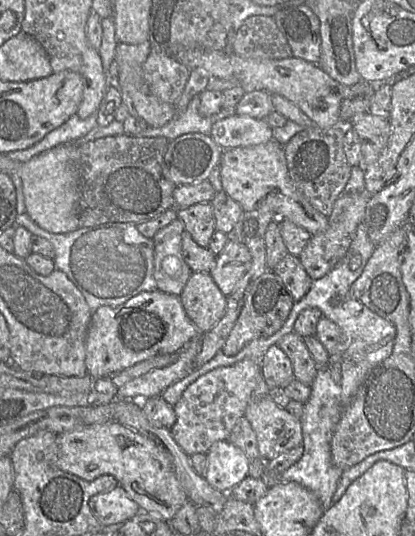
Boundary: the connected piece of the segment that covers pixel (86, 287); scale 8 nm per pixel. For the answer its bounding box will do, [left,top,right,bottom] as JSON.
[23,208,157,313]

